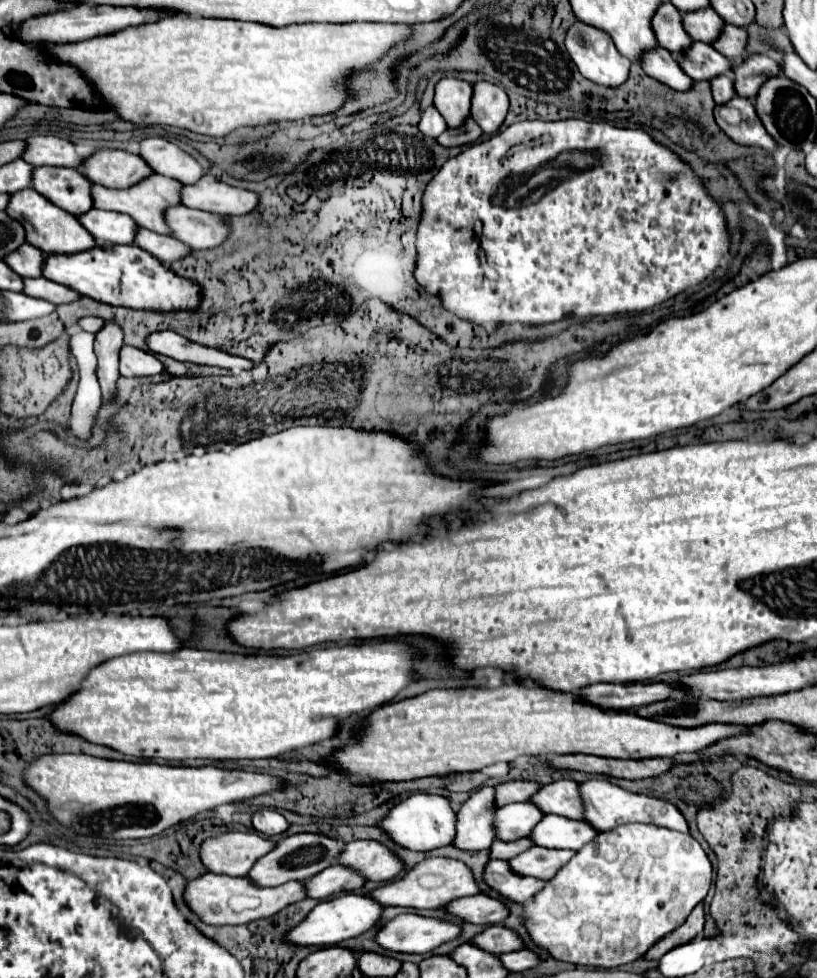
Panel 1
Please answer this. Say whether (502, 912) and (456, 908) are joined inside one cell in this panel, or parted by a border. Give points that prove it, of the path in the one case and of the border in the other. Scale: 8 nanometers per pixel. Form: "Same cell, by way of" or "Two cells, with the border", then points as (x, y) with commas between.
Same cell, by way of (494, 906), (474, 905)

